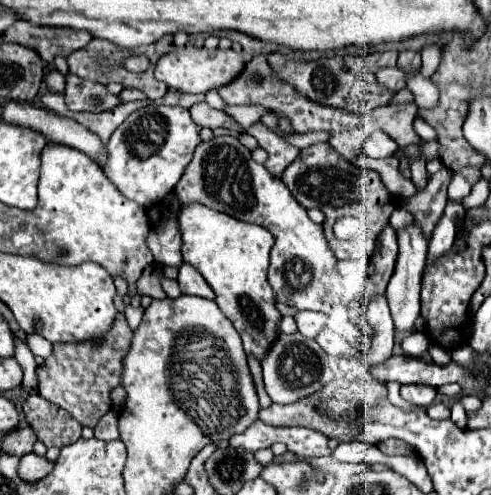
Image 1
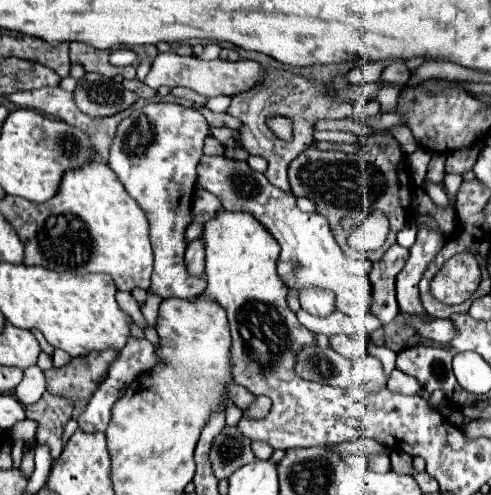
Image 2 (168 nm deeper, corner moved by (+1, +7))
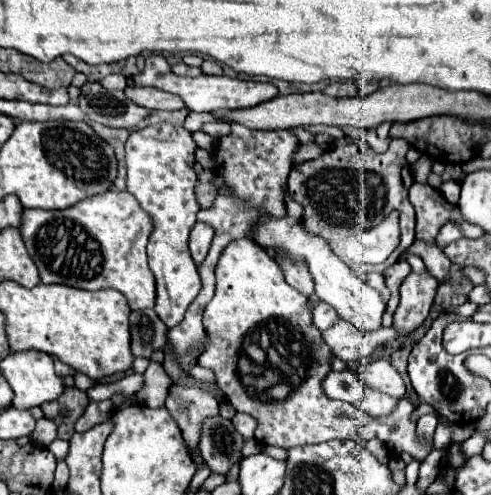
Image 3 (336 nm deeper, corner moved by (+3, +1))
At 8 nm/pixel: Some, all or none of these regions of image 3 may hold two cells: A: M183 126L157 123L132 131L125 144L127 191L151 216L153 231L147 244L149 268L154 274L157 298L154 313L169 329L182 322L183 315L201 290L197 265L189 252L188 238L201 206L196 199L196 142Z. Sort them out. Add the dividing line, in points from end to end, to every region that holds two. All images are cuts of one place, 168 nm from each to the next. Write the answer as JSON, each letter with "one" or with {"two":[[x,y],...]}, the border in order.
{"A":"one"}

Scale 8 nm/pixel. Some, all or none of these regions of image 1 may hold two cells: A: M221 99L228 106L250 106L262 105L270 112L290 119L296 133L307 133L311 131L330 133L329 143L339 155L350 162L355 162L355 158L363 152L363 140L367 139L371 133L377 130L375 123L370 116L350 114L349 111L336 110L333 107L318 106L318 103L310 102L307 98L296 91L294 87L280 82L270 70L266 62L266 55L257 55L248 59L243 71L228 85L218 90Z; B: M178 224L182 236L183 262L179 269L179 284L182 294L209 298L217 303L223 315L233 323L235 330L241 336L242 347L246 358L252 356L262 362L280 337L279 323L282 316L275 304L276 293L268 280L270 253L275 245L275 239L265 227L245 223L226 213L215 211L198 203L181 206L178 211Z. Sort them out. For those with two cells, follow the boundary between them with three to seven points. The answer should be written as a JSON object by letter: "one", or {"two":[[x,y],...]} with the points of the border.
{"A":"one","B":{"two":[[183,262],[191,263],[200,272],[202,278],[213,291],[214,299]]}}

